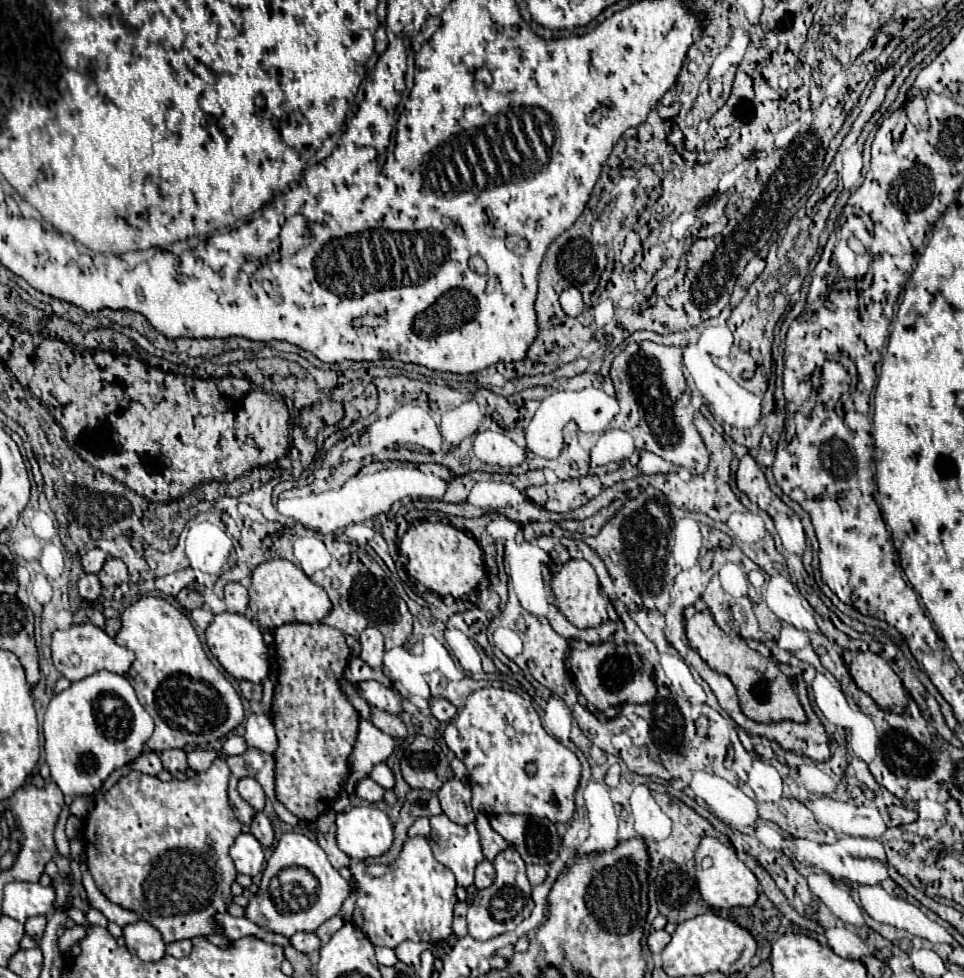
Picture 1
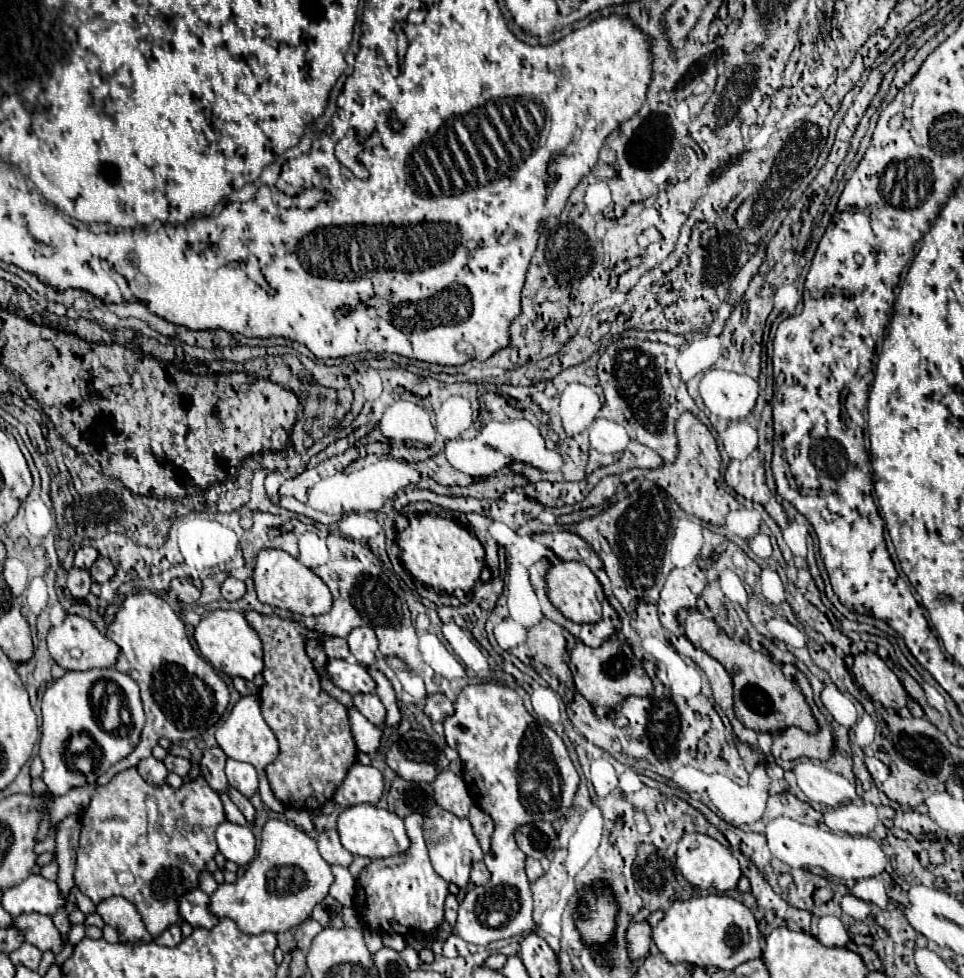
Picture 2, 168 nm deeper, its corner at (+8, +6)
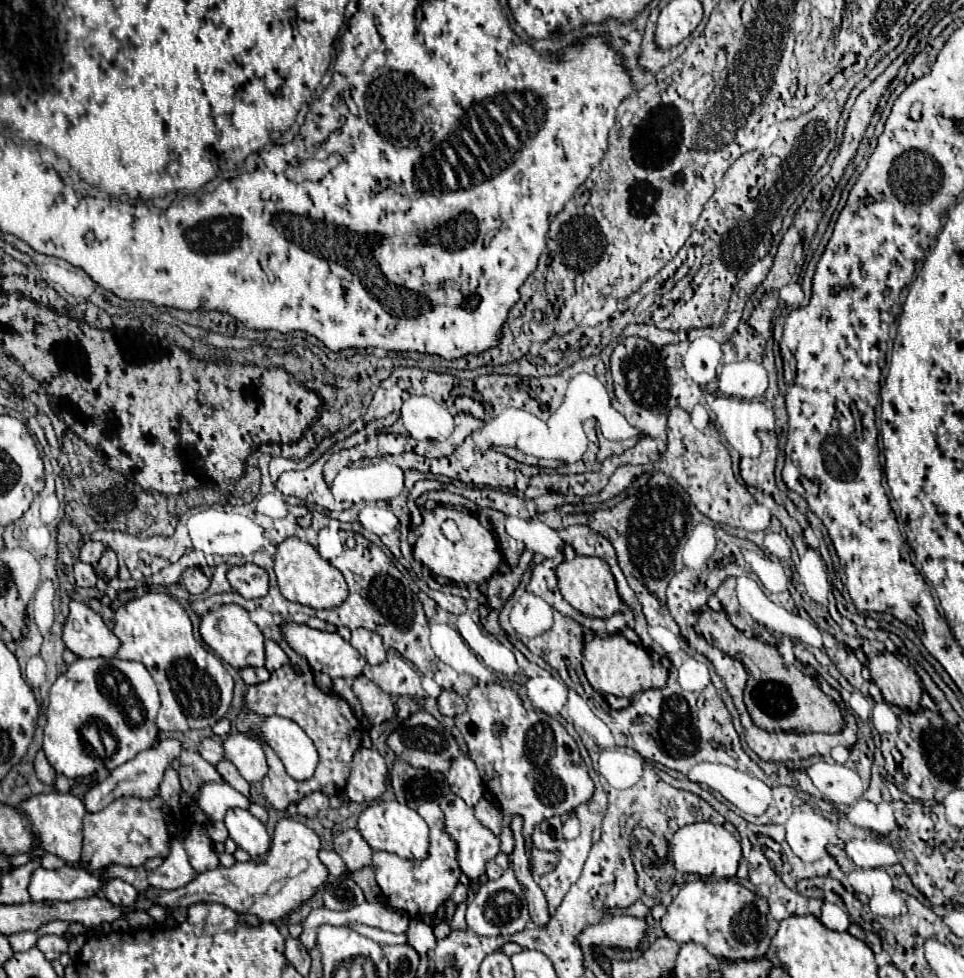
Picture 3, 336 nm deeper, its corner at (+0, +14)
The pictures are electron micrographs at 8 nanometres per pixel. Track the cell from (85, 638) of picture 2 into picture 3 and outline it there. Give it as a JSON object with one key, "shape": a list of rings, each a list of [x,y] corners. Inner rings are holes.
{"shape":[[[71,600],[69,616],[63,626],[65,646],[83,658],[113,658],[119,650],[117,636],[105,626],[103,618],[87,604]]]}

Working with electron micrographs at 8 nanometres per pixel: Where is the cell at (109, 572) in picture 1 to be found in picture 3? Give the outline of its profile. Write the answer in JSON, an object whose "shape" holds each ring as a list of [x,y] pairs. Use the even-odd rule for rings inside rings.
{"shape":[[[107,548],[107,550],[103,552],[103,556],[101,556],[95,572],[97,572],[97,576],[103,578],[105,582],[109,582],[111,578],[117,576],[117,556],[115,556],[115,552],[113,552],[111,548]]]}

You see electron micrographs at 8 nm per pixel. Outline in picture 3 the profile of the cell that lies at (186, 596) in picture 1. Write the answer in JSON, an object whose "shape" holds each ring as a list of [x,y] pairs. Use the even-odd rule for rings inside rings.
{"shape":[[[187,568],[181,576],[181,584],[191,594],[203,594],[211,582],[199,568]]]}

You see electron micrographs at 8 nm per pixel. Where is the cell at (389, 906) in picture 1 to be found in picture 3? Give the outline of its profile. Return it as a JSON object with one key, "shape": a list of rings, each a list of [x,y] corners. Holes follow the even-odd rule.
{"shape":[[[439,802],[421,804],[417,812],[427,820],[429,830],[431,830],[429,858],[405,860],[389,852],[373,854],[375,878],[377,878],[377,884],[381,886],[383,896],[387,898],[387,904],[397,910],[405,910],[411,918],[423,918],[425,914],[435,914],[435,910],[451,896],[461,876],[461,868],[455,856],[455,842],[451,840],[451,836],[447,836],[443,828],[443,810],[439,808]]]}

